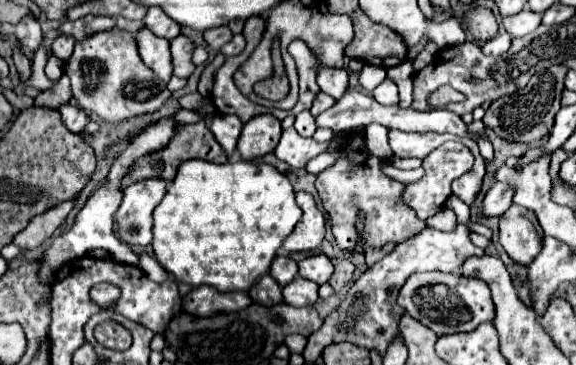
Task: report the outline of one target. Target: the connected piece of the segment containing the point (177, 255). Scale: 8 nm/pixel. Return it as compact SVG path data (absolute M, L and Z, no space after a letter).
M190 159L184 161L168 187L162 203L152 213L152 247L156 261L176 277L176 281L200 287L212 285L220 293L226 291L248 291L258 277L270 271L270 263L284 243L284 239L292 233L294 225L302 217L302 209L294 201L294 189L286 175L276 171L266 163L210 163Z

